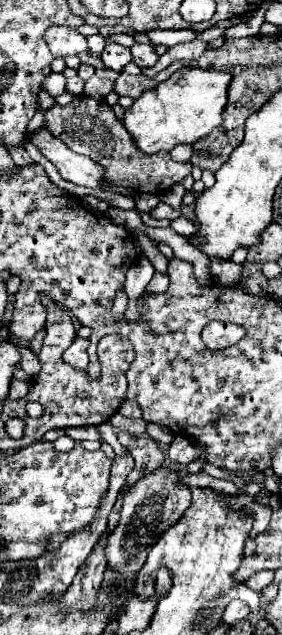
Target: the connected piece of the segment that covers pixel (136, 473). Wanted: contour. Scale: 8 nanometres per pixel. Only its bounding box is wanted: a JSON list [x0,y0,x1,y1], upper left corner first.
[117,432,165,484]

